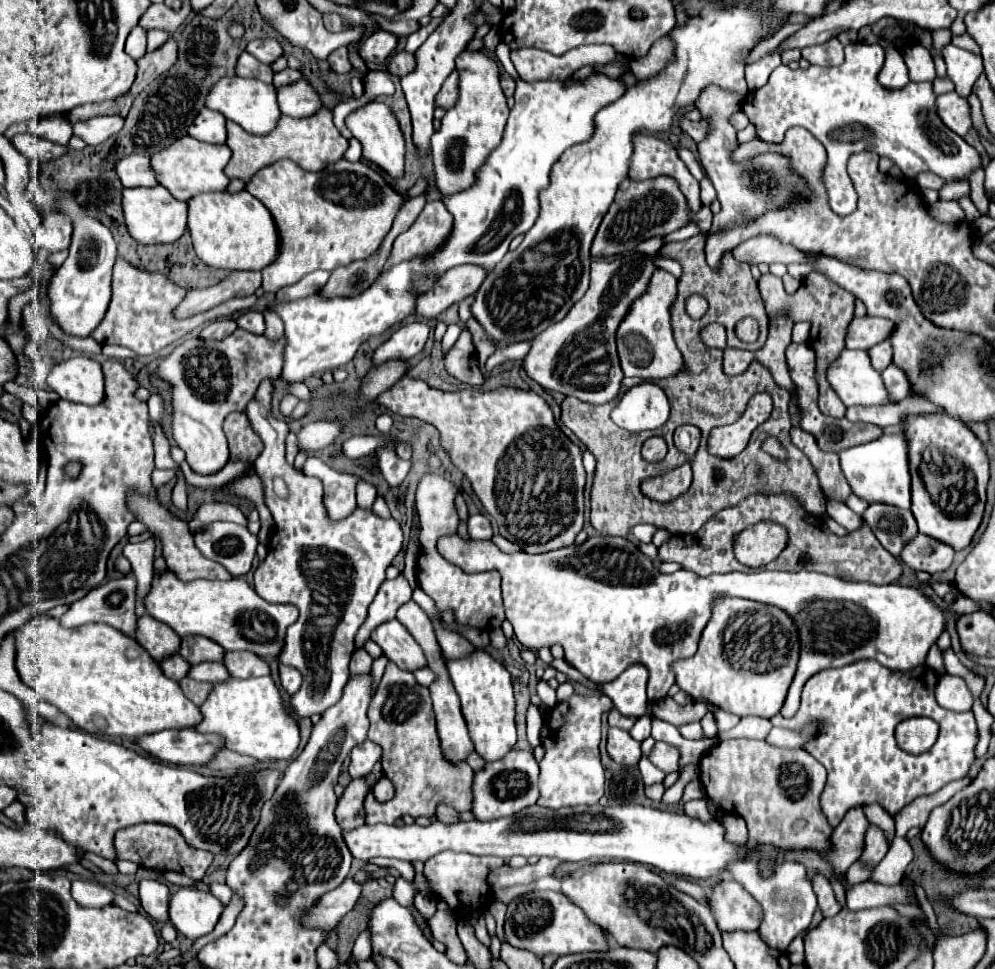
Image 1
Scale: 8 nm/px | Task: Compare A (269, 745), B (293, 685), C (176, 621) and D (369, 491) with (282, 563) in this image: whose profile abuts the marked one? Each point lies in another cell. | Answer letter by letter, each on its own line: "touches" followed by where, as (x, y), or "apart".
A: touches (293, 712)
B: touches (300, 675)
C: touches (279, 603)
D: touches (364, 507)

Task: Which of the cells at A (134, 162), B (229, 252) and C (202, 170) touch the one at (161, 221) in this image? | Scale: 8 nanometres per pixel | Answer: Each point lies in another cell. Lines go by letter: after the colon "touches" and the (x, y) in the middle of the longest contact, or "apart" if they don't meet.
A: touches (141, 186)
B: touches (187, 215)
C: touches (171, 193)

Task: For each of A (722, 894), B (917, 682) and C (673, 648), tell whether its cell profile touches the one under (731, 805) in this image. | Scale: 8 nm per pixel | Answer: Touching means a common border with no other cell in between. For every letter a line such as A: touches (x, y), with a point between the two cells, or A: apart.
A: apart
B: touches (823, 787)
C: apart

